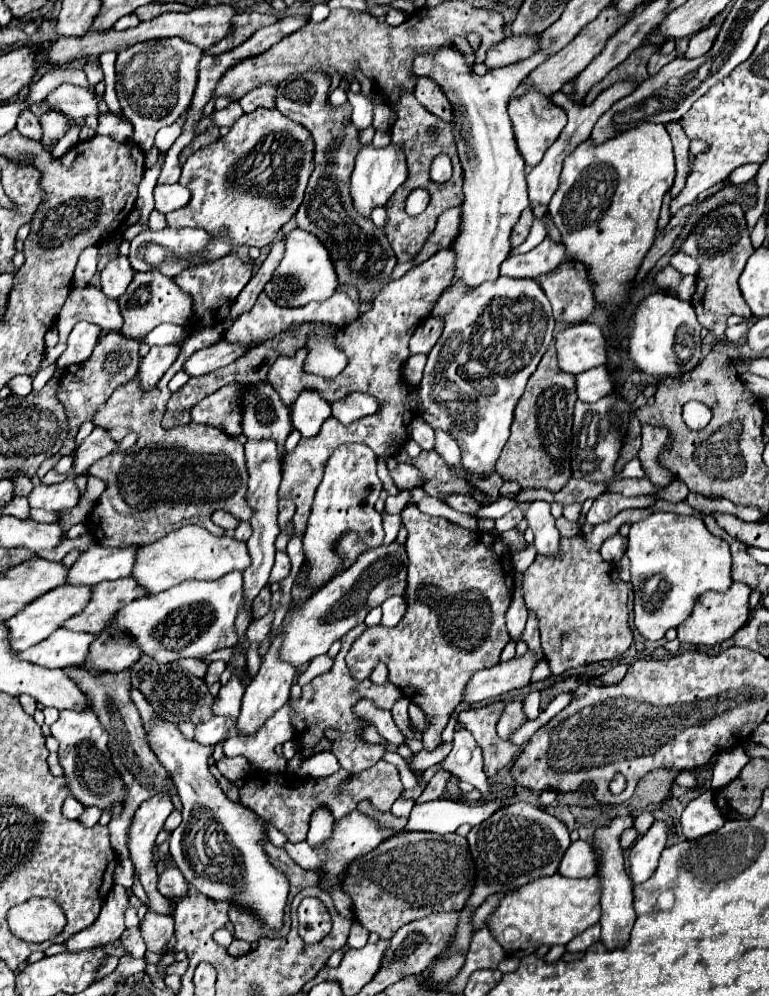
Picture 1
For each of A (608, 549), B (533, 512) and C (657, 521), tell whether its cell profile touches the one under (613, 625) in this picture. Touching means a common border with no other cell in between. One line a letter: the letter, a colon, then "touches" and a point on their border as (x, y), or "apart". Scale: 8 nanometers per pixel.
A: touches (600, 552)
B: touches (551, 557)
C: touches (649, 515)

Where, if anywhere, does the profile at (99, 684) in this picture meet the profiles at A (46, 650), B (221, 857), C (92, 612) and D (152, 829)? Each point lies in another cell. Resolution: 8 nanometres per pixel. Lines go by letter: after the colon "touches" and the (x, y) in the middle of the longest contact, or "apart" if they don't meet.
A: touches (72, 665)
B: touches (165, 770)
C: apart
D: touches (137, 809)

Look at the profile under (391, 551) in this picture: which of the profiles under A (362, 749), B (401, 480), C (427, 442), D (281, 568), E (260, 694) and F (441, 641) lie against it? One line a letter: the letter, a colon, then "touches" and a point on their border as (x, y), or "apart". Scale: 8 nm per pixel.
A: touches (351, 628)
B: apart
C: apart
D: apart
E: touches (282, 658)
F: touches (407, 568)

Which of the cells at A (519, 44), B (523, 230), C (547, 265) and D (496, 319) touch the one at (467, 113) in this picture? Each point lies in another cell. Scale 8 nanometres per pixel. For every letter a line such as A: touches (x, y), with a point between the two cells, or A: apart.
A: touches (516, 62)
B: touches (514, 226)
C: touches (499, 266)
D: touches (474, 286)

